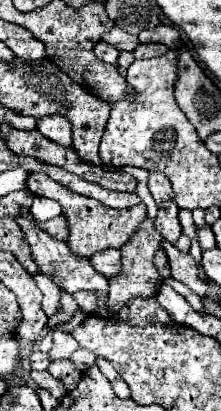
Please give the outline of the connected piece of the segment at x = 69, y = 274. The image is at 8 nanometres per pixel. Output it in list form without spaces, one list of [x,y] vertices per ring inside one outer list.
[[[18,214],[16,222],[20,224],[22,232],[26,234],[26,240],[28,240],[30,248],[32,248],[32,256],[34,256],[38,268],[42,270],[42,274],[48,276],[50,280],[54,280],[54,284],[58,288],[62,288],[62,290],[66,290],[70,294],[78,292],[78,290],[94,290],[98,296],[96,315],[108,318],[108,280],[92,268],[90,260],[78,258],[76,254],[72,254],[70,248],[66,246],[66,242],[60,242],[60,240],[52,238],[46,230],[40,230],[32,218],[24,218],[24,216]]]

